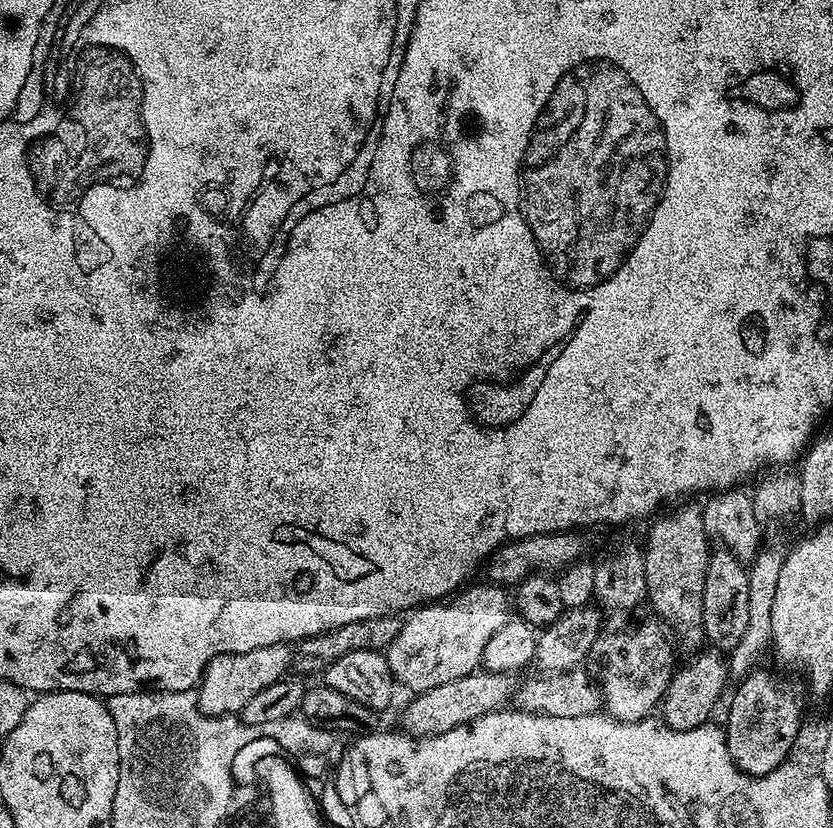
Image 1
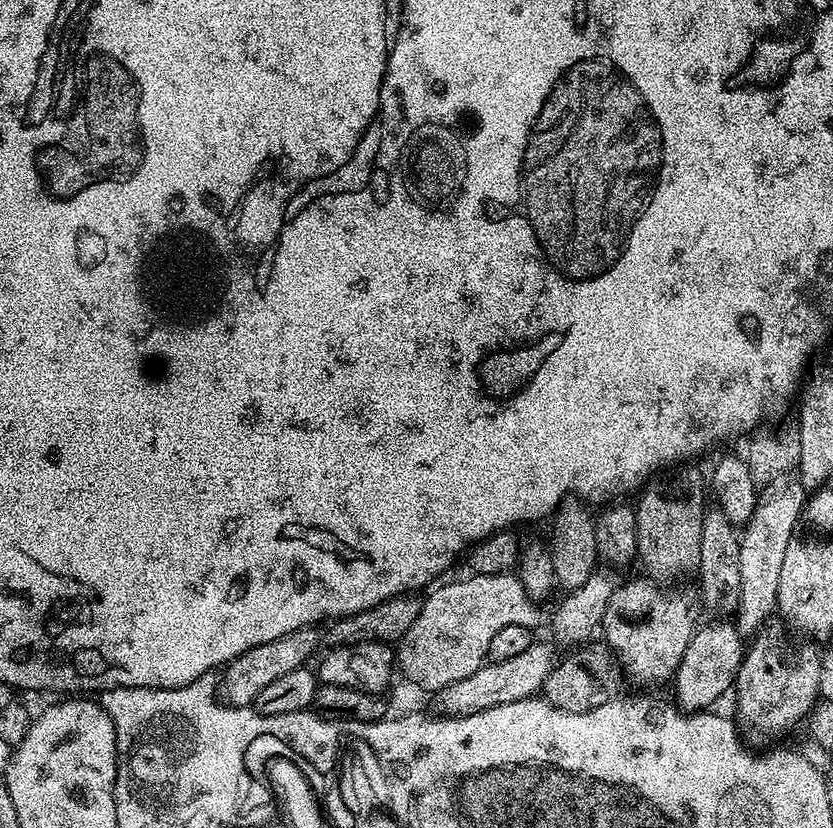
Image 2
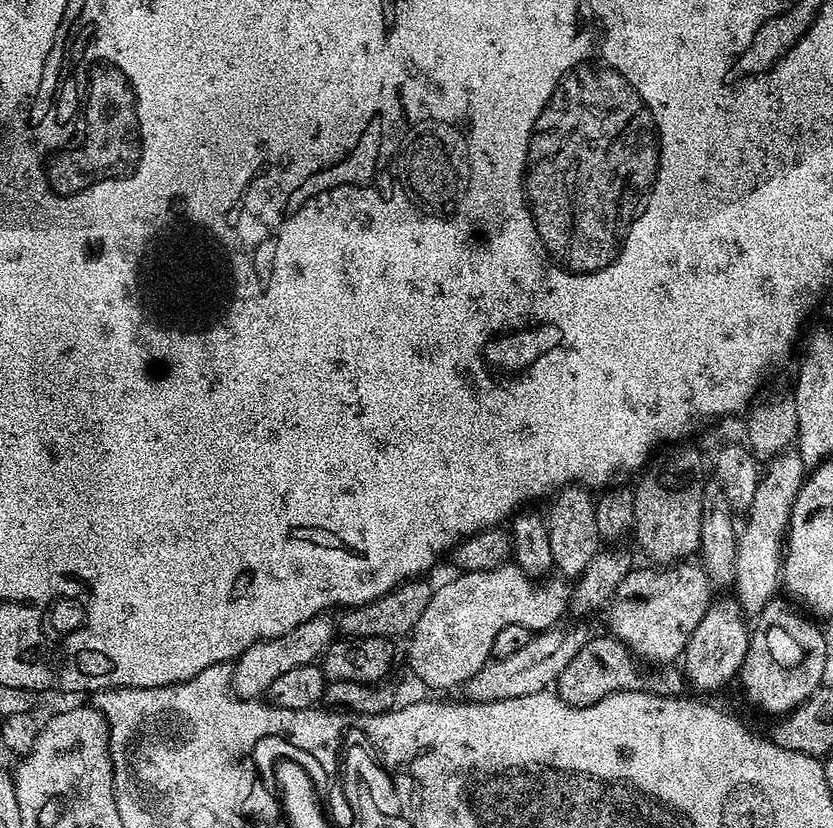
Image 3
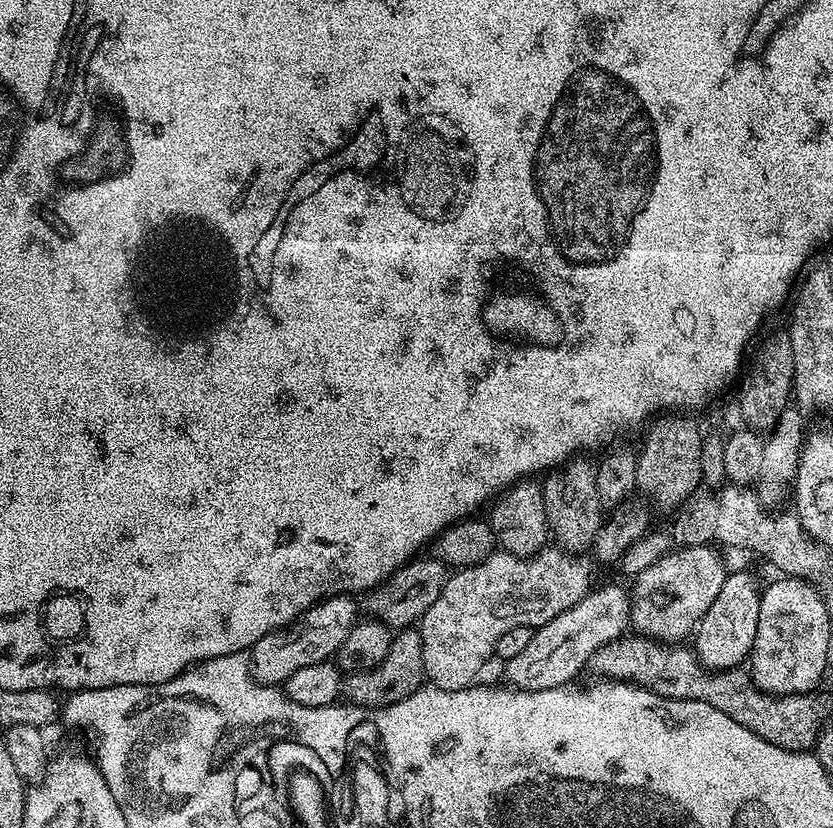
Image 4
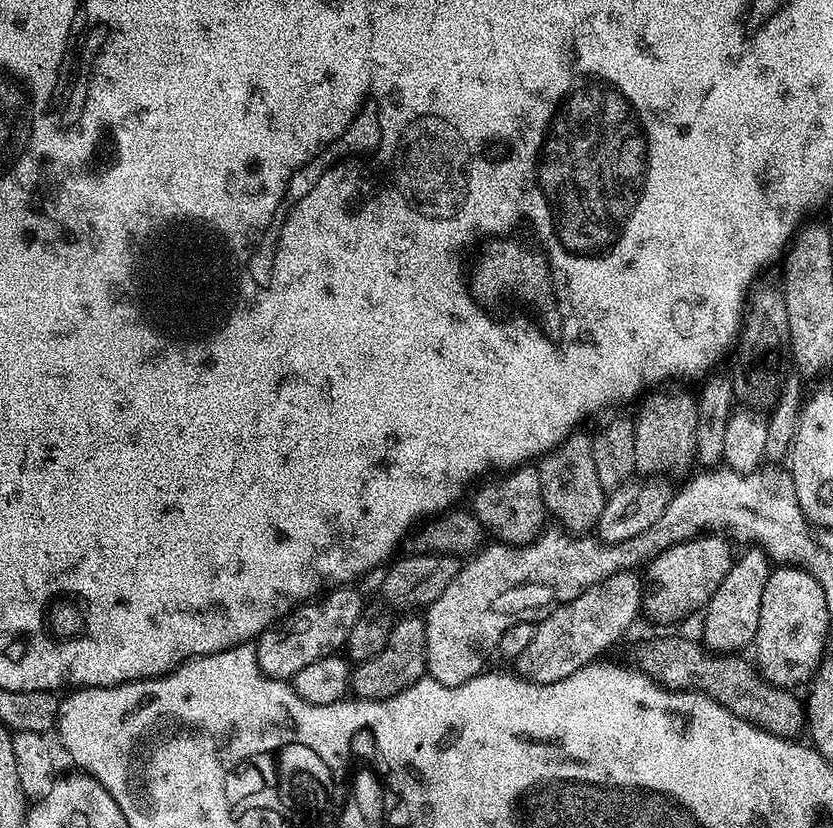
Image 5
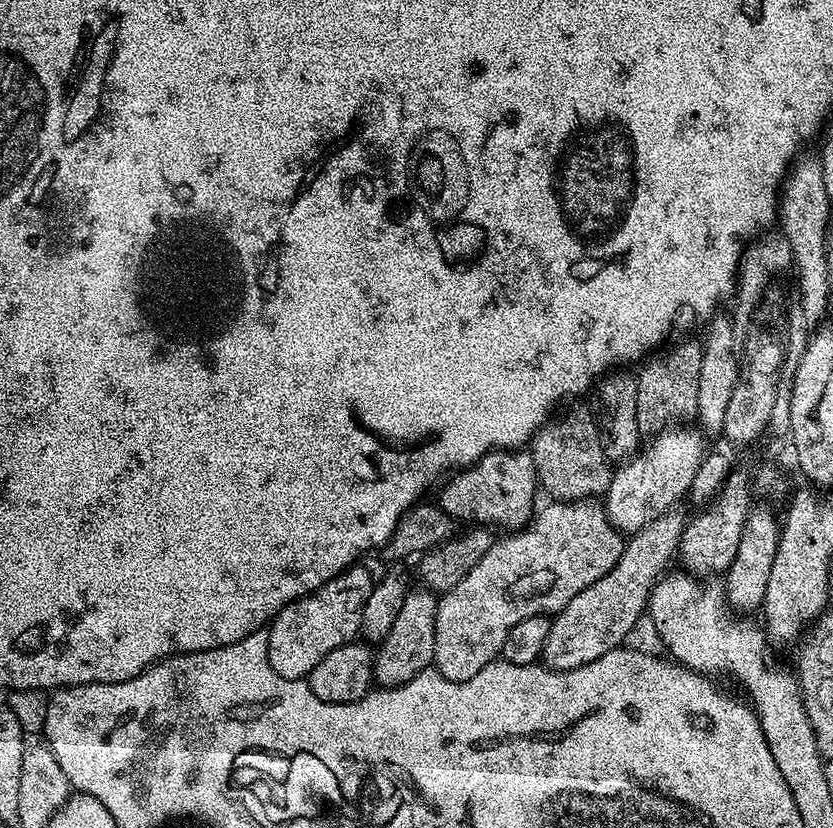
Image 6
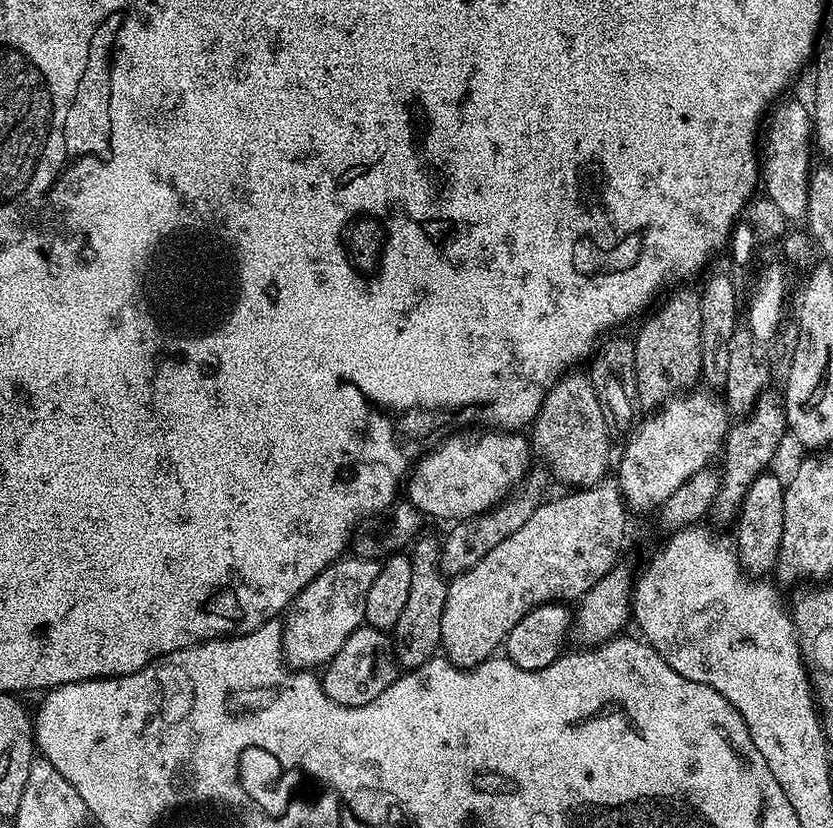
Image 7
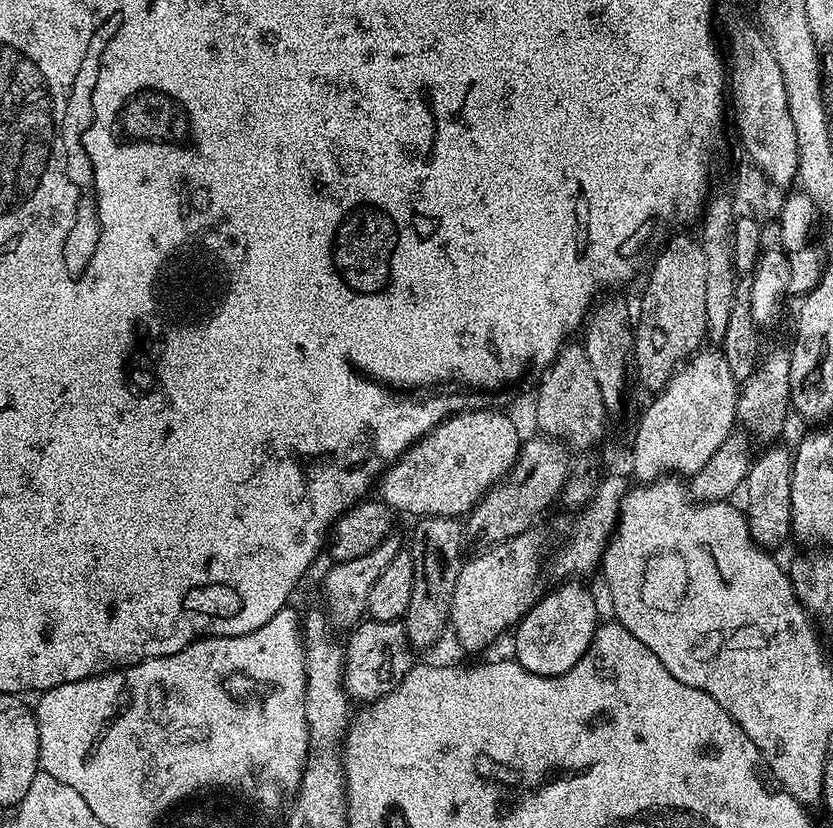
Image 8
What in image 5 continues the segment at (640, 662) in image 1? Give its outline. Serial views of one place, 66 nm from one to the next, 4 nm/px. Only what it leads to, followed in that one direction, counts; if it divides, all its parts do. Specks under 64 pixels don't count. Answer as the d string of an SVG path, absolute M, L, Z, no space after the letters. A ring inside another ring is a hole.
M699 534L681 544L662 550L647 567L646 587L642 592L642 608L656 620L672 624L684 620L691 612L699 613L707 605L708 599L722 586L722 578L730 570L734 551L720 534Z

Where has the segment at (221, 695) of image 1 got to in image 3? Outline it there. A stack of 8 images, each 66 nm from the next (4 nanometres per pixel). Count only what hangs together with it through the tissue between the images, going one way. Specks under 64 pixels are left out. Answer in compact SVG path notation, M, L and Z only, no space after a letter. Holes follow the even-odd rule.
M321 614L294 626L286 634L269 640L259 640L252 644L241 655L236 657L232 668L231 689L241 700L254 700L263 697L275 680L282 678L290 670L298 666L316 664L323 657L328 645L334 639L334 620L331 615Z

